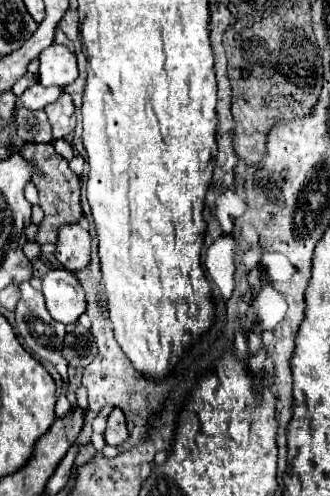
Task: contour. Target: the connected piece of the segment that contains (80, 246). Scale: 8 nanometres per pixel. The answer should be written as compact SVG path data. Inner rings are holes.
M65 224L57 232L55 258L71 272L81 270L89 264L91 254L91 236L79 224Z

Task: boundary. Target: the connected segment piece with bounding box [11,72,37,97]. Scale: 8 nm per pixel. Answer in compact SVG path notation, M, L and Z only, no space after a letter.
M27 72L22 78L20 78L11 88L13 93L20 97L23 92L32 86L37 81L37 78L35 75Z

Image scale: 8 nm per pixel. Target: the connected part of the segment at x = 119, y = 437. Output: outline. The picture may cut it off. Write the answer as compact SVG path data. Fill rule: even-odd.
M113 408L107 420L107 428L105 428L105 442L109 446L119 446L129 438L129 430L127 430L127 420L121 408Z

